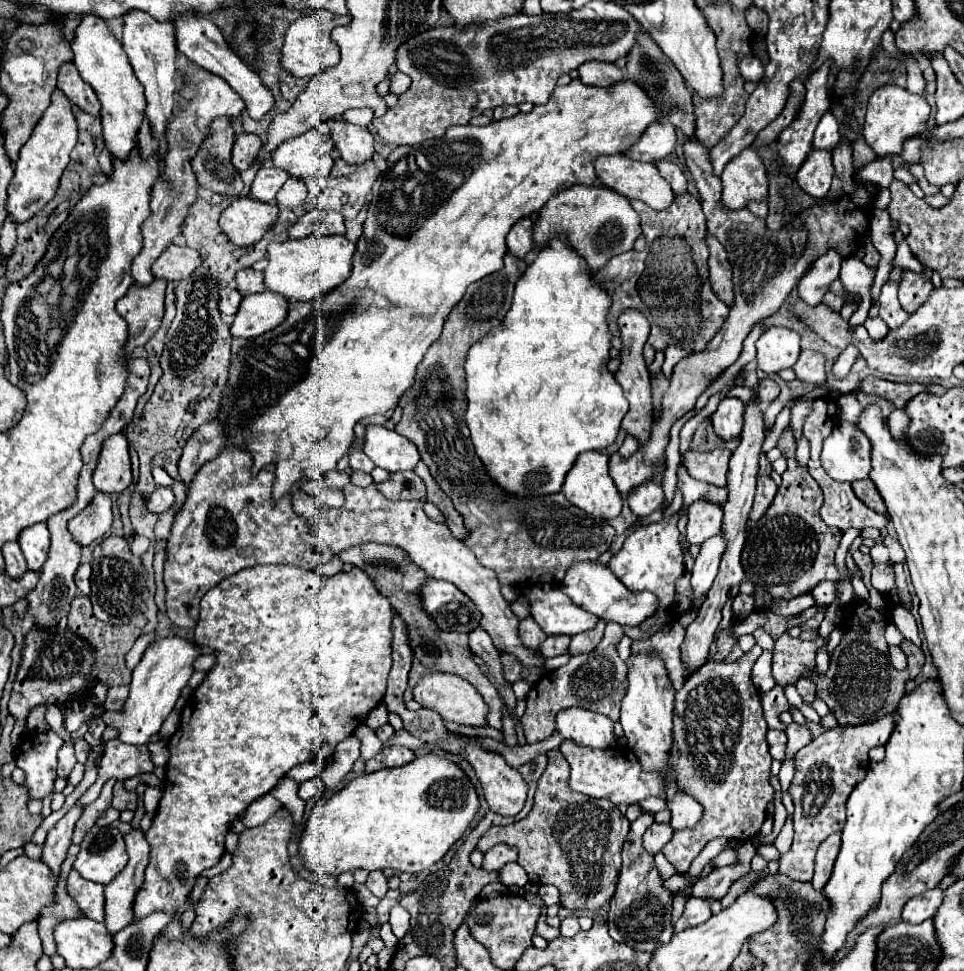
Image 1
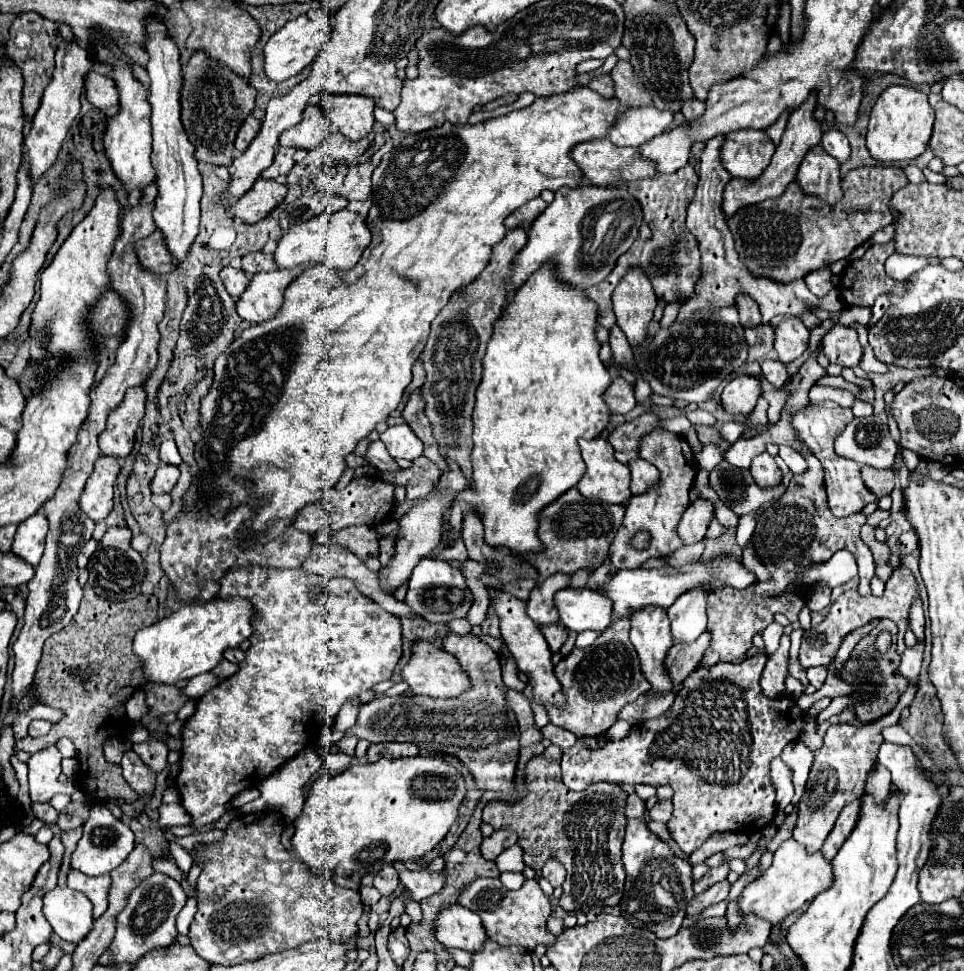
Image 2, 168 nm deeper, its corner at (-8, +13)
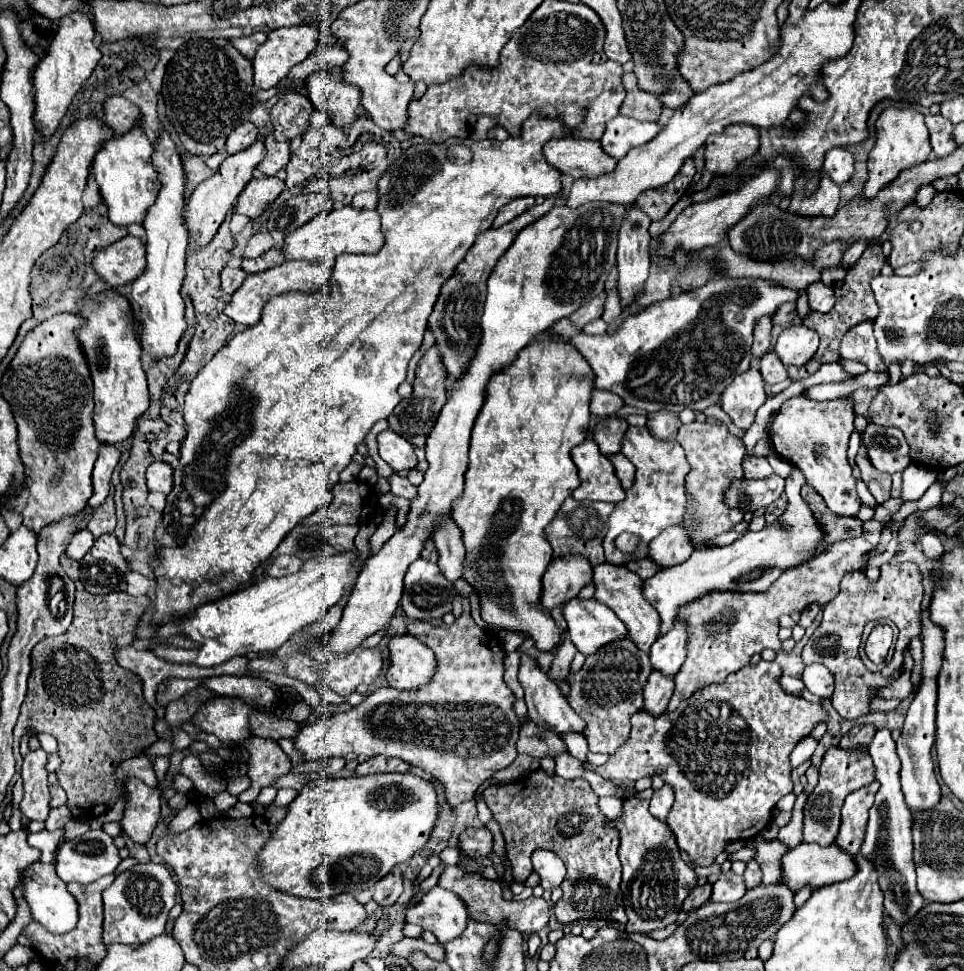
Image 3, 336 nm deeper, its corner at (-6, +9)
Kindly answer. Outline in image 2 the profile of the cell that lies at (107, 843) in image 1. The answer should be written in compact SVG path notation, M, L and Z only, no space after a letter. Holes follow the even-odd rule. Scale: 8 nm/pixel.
M96 803L90 807L90 817L84 823L84 835L78 841L76 851L72 853L70 867L88 875L88 877L98 877L98 875L110 873L120 863L124 863L124 859L132 853L132 849L134 849L134 833L130 831L130 827L124 825L122 821L118 821L110 813L108 807Z

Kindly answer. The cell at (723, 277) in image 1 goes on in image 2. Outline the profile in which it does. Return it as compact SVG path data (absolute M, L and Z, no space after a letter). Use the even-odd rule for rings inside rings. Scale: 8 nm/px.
M736 297L736 305L740 311L740 323L744 329L752 329L762 323L762 315L756 301L750 301L750 297Z

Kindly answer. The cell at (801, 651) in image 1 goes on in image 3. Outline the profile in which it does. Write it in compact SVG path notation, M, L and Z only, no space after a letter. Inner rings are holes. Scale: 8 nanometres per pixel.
M914 563L900 565L882 565L882 575L878 583L868 583L864 573L852 571L846 573L840 583L840 593L824 607L824 625L816 629L810 641L802 649L802 661L806 665L820 663L826 665L835 677L835 689L831 698L836 713L844 719L858 719L868 713L868 701L874 695L874 687L884 687L894 681L902 671L902 653L914 635L920 635L920 603L922 603L922 577L920 569ZM874 619L890 619L898 627L898 645L892 663L888 663L882 671L870 673L860 659L860 641L862 631L868 621Z

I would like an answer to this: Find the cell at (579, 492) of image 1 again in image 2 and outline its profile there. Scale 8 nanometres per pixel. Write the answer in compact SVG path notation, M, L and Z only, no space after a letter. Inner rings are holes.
M596 437L592 441L580 439L578 445L582 449L582 459L586 463L586 475L578 483L578 491L588 499L600 499L604 503L626 503L632 497L632 493L630 493L630 471L626 465L622 465L614 459L612 445L600 437Z

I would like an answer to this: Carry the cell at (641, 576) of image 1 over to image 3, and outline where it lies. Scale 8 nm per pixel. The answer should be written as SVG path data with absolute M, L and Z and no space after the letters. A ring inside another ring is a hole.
M630 427L626 431L622 441L622 453L634 463L636 479L634 485L626 491L626 499L616 503L616 509L610 515L608 533L604 537L604 553L606 561L612 565L626 565L630 561L648 557L648 543L660 535L662 527L682 523L682 517L686 513L684 479L690 469L688 459L684 457L684 449L676 441L660 441L646 427ZM624 531L640 537L640 545L632 555L624 555L614 545L614 539Z

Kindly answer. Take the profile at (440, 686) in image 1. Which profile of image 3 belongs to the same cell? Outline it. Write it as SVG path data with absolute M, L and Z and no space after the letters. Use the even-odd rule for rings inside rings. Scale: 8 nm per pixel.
M398 635L390 639L388 649L392 663L386 679L390 687L410 691L432 681L436 673L436 655L420 639L412 635Z

